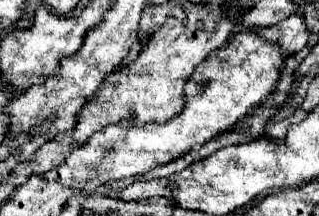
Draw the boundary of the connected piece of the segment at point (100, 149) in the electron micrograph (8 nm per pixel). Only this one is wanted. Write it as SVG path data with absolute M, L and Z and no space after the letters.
M257 31L237 33L227 47L221 47L191 75L191 83L203 85L199 91L197 85L187 85L183 109L171 117L167 123L147 123L141 129L131 127L105 127L95 133L87 145L77 147L63 165L51 169L45 179L57 181L65 187L83 191L84 197L91 197L93 187L109 183L113 179L135 177L153 171L159 165L167 165L195 147L205 145L223 131L233 129L233 125L245 117L253 107L257 107L269 93L273 93L279 81L279 67L287 55L273 43L259 37Z

